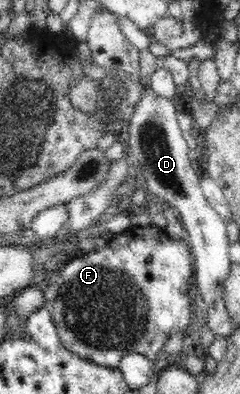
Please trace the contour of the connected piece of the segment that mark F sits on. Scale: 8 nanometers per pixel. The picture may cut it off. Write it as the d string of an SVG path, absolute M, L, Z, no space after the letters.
M133 225L124 233L114 235L106 246L96 250L86 247L58 268L61 283L57 296L51 301L51 316L63 346L83 359L113 369L118 369L120 359L129 353L139 353L155 361L173 333L185 335L189 331L189 287L195 267L186 239L173 240L154 225Z

